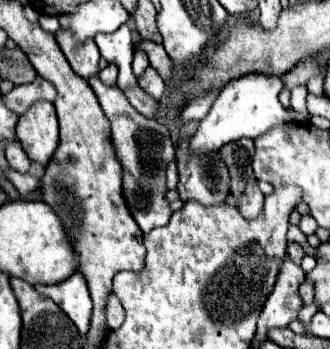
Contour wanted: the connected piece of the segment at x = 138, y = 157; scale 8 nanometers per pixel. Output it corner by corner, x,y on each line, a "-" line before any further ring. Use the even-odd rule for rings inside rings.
92,76
88,84
96,92
104,114
112,122
112,142
124,168
124,198
134,220
138,222
144,234
148,234
152,228
166,226
172,214
170,204
164,198
166,162
174,160
174,144
170,140
168,128
158,120
148,120
142,114
138,114
118,86
104,86
98,76

